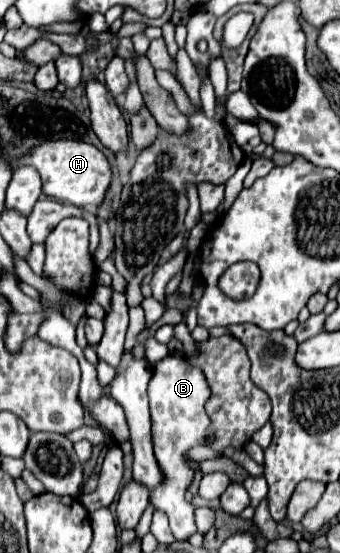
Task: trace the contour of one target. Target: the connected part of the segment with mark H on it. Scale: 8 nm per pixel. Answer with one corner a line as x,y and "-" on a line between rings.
60,139
60,141
42,143
40,147
32,149
24,159
20,159
20,163
16,165
20,167
22,163
32,163
32,167
36,167
36,171
42,177
44,193
48,197
58,199
58,201
68,201
72,205
84,205
84,207
98,209
112,183
112,167
106,155
94,145
82,143
82,141

